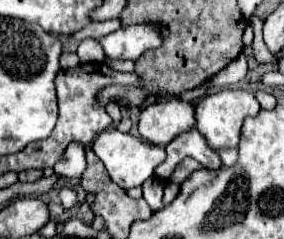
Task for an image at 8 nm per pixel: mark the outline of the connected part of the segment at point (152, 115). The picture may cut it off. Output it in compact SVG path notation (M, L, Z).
M167 99L147 105L139 115L139 133L153 145L167 145L173 137L189 131L195 123L195 109L181 99Z

